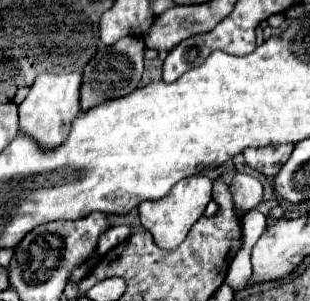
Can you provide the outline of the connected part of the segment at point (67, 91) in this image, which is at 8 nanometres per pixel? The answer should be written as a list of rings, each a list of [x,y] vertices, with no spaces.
[[[82,71],[72,73],[44,73],[38,75],[26,99],[18,105],[20,113],[20,129],[26,131],[30,137],[40,141],[44,147],[60,145],[70,131],[70,123],[80,113],[80,85],[82,85]]]

